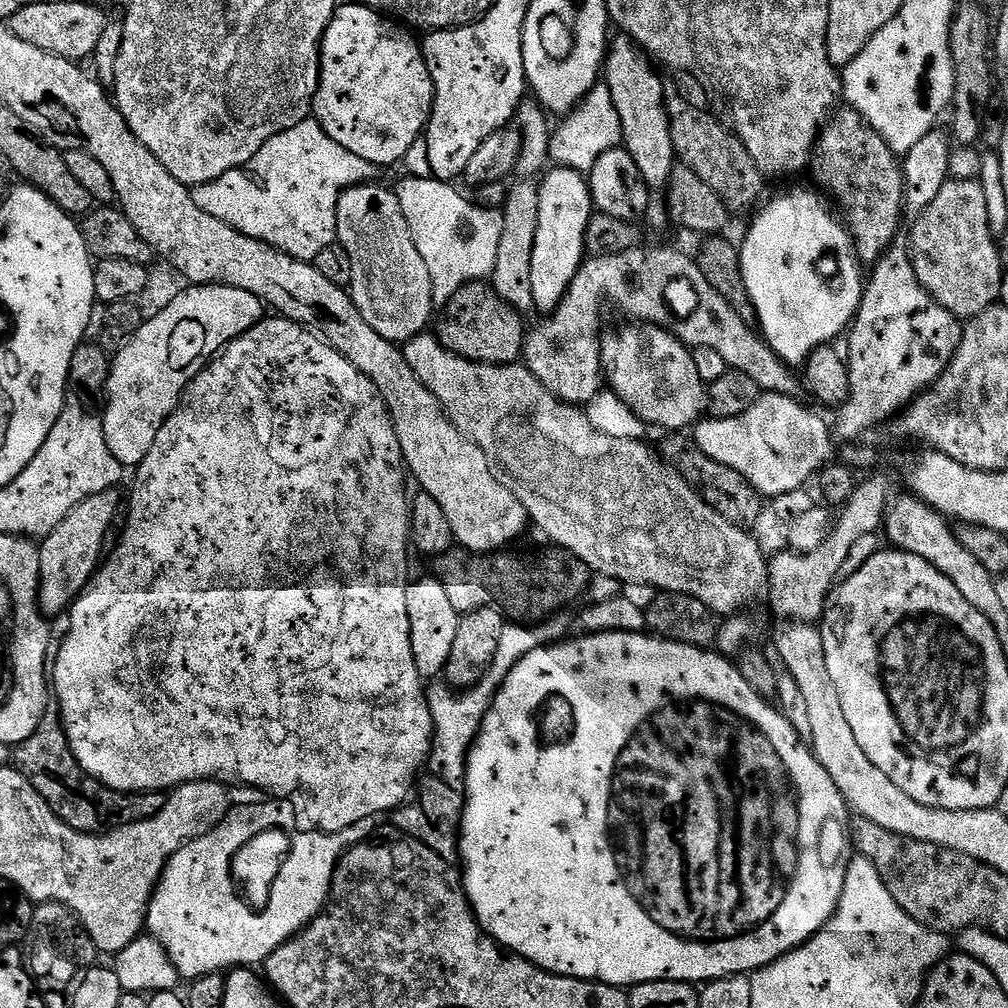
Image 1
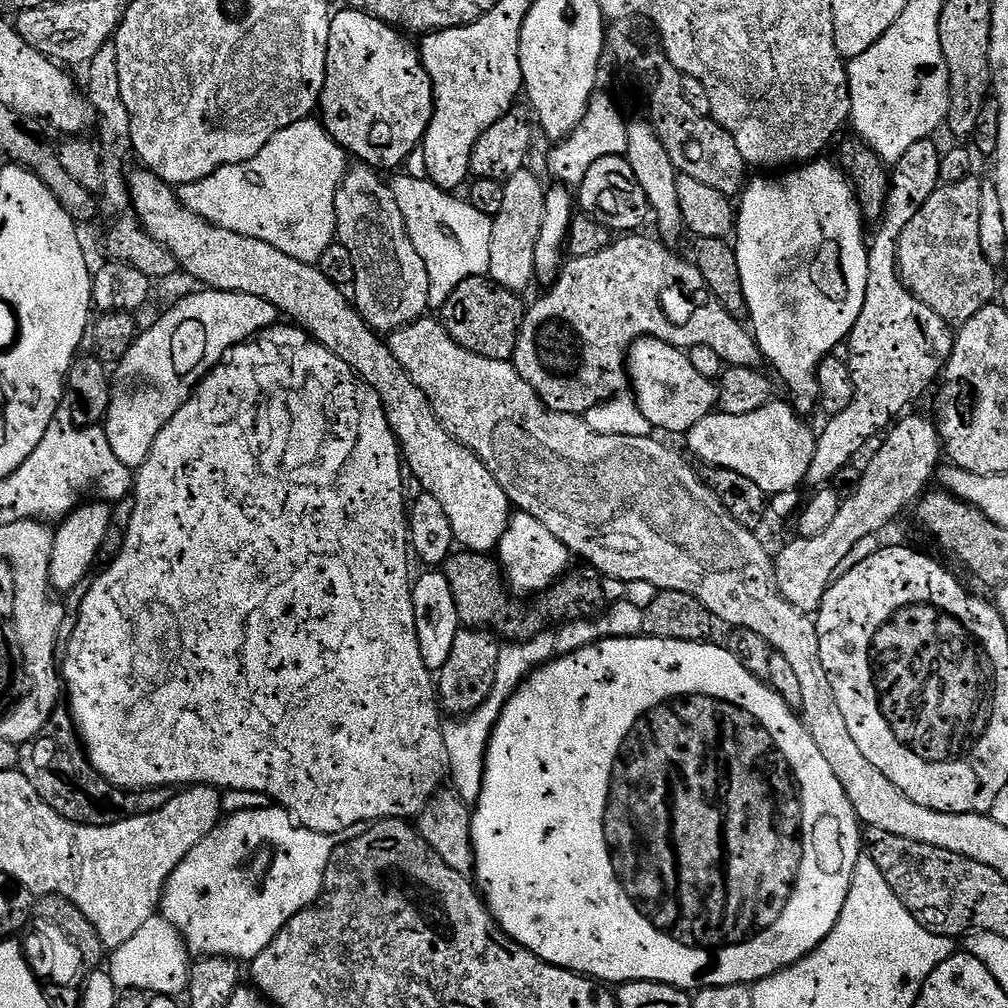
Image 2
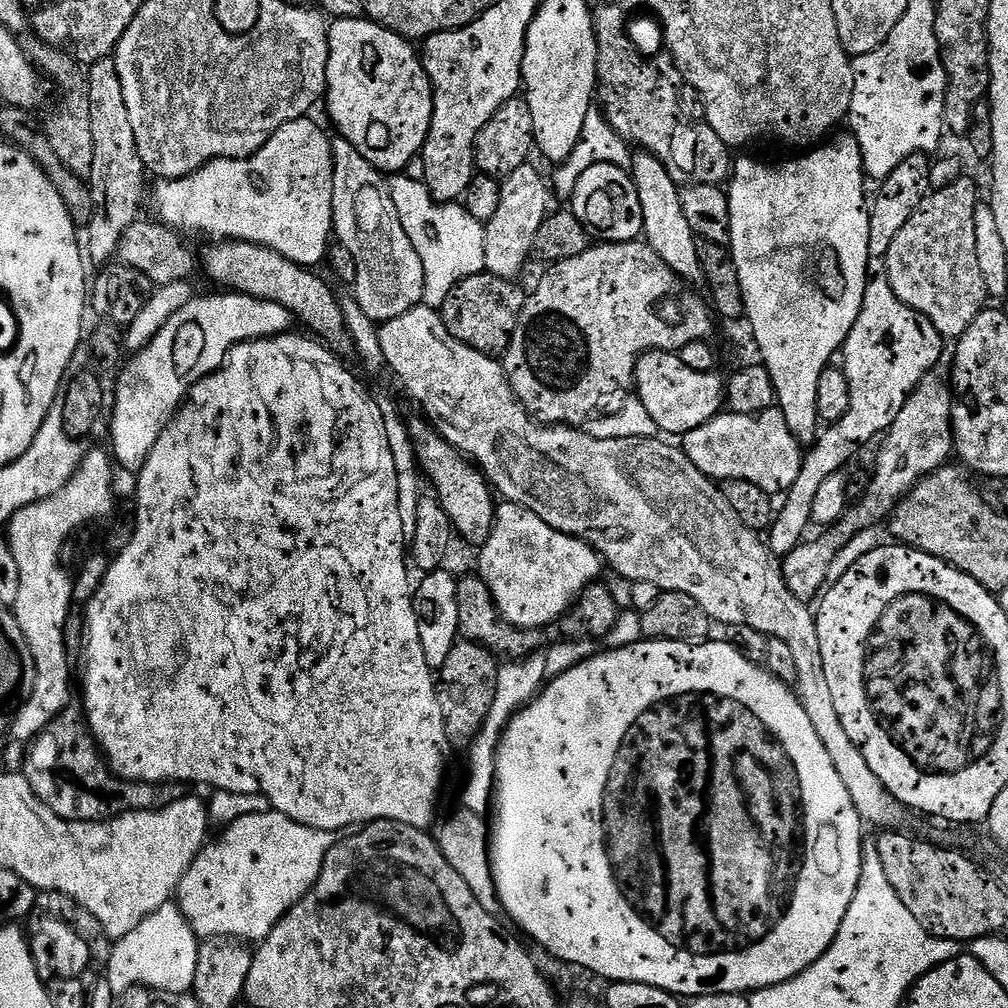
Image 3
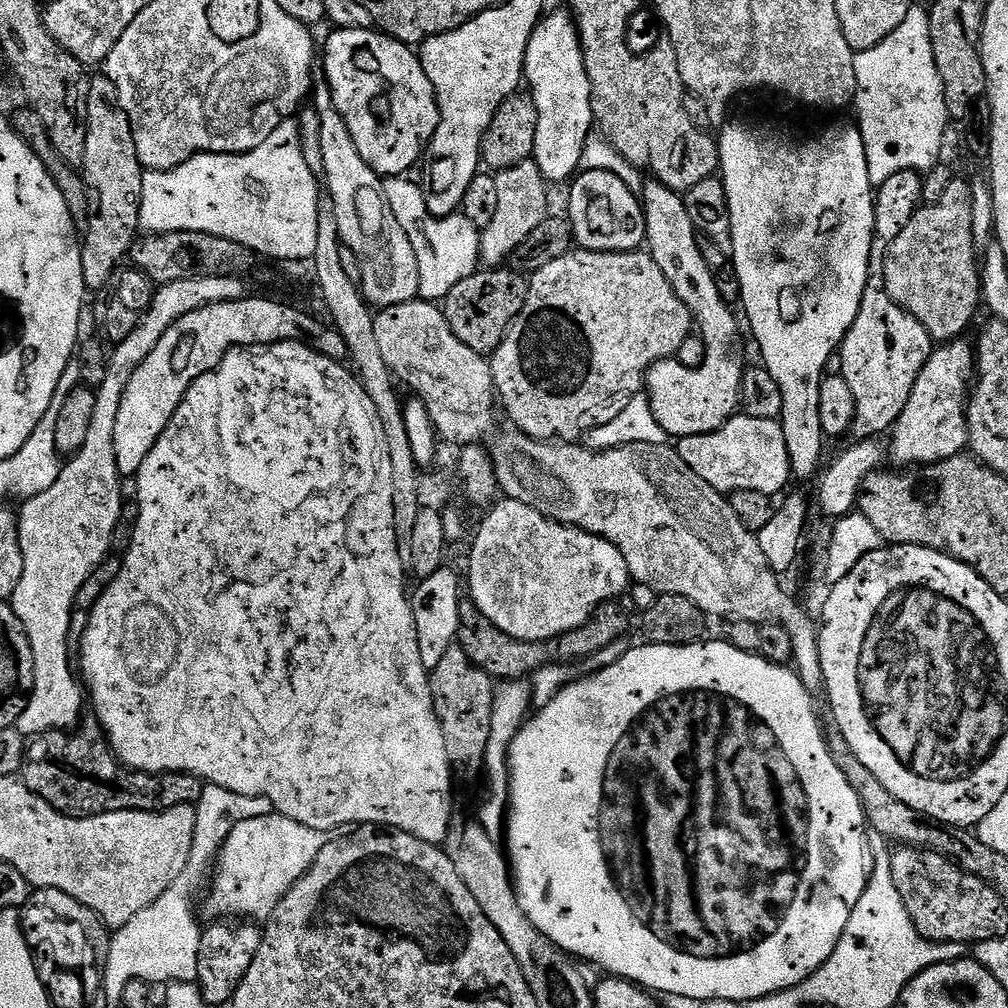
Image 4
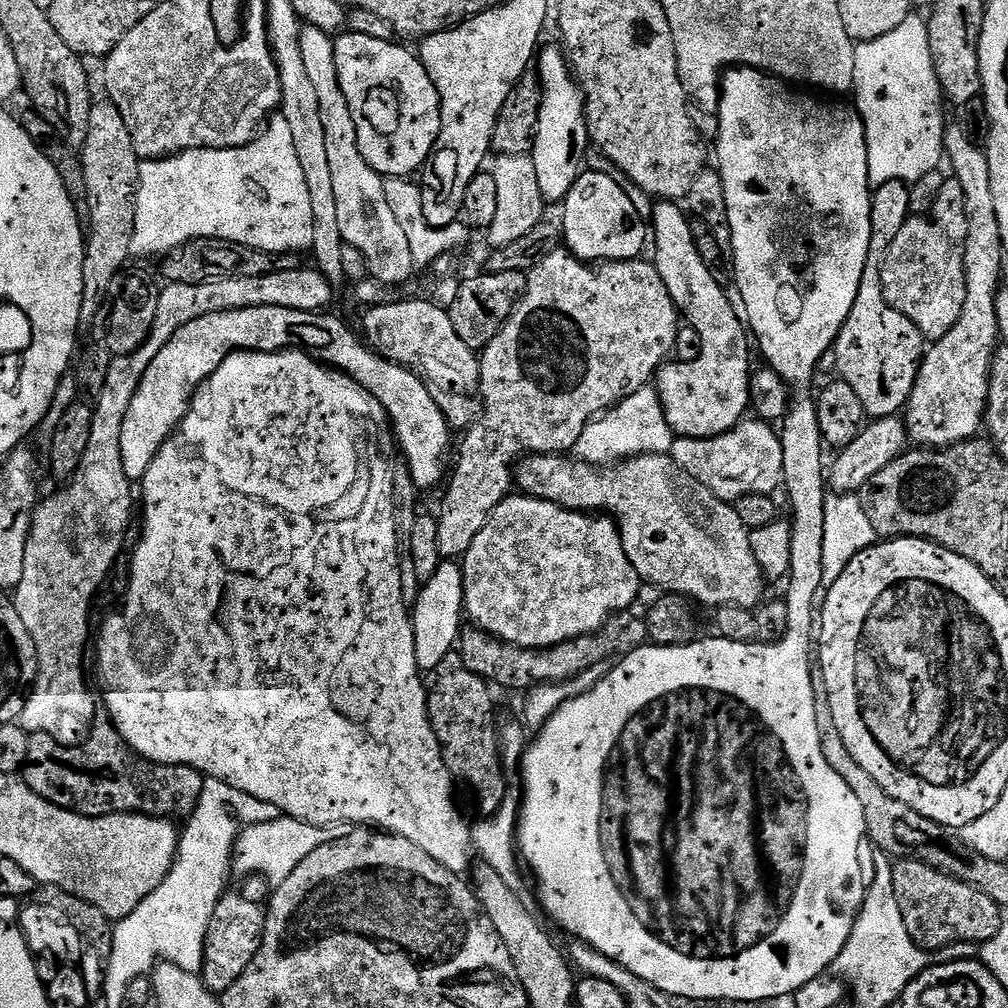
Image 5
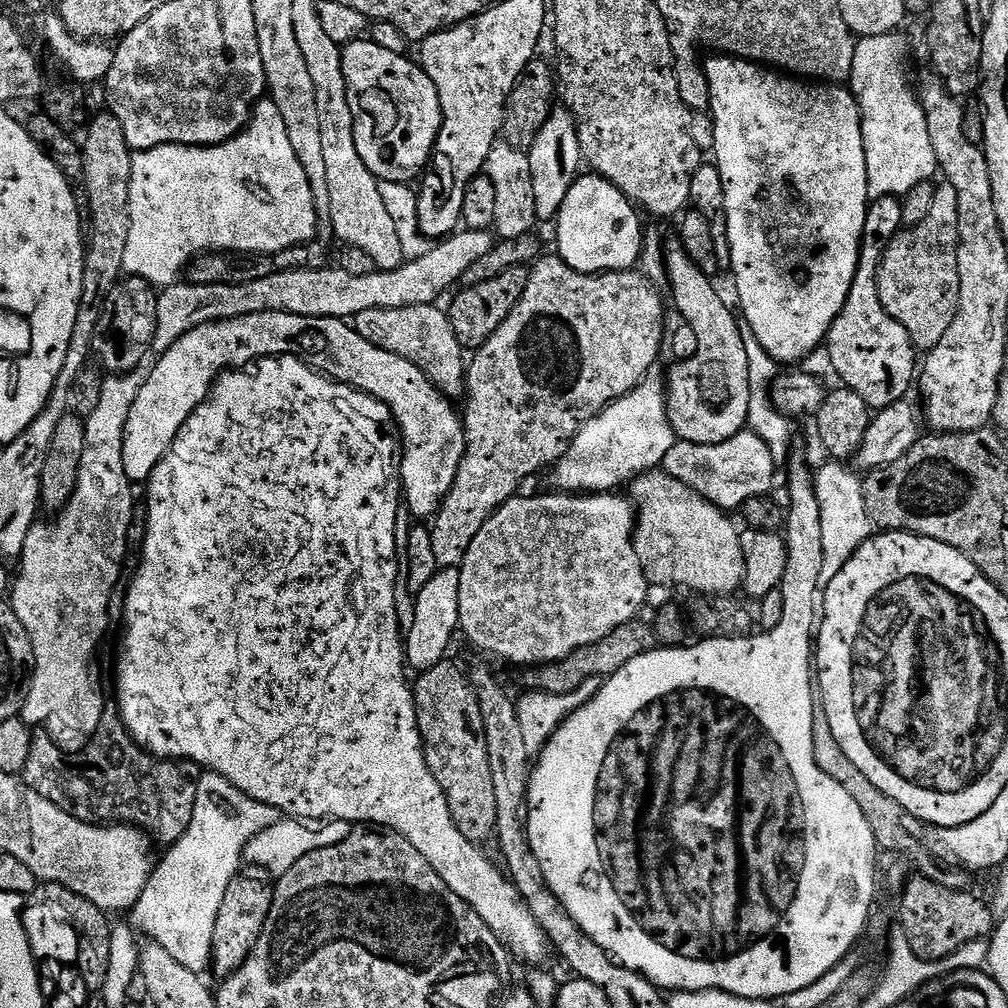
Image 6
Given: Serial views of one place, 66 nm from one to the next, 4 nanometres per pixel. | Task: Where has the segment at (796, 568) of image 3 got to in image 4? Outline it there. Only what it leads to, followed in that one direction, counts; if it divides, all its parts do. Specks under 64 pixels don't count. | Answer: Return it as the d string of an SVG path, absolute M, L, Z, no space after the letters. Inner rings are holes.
M957 338L941 343L939 347L933 351L932 356L926 362L926 366L922 366L922 374L918 374L918 382L914 382L914 390L910 390L910 402L906 402L906 410L902 410L902 414L897 418L895 424L890 429L890 437L892 436L892 448L890 444L890 460L896 466L919 466L921 464L933 464L939 460L945 460L951 456L959 456L968 448L968 417L966 415L966 401L970 395L970 381L974 376L976 366L976 353L971 343L967 344L967 339Z

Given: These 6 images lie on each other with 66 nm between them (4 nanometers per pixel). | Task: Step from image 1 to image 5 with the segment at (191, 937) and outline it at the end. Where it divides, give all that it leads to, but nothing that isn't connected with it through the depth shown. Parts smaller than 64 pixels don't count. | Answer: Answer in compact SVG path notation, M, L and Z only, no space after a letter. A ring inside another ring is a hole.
M287 818L255 824L240 833L240 837L237 838L236 850L232 853L232 867L237 877L263 877L269 885L275 886L286 882L286 878L294 874L298 862L302 862L302 858L307 858L309 854L314 854L318 846L331 840L346 838L346 834L350 834L352 829L353 825L350 824L334 824L331 828L319 828Z

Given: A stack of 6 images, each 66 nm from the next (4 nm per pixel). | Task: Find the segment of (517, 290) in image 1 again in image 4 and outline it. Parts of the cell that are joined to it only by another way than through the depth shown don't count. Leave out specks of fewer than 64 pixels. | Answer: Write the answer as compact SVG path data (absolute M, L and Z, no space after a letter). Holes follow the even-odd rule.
M535 159L518 162L518 166L499 169L495 173L498 182L498 207L490 226L480 233L480 259L485 269L491 270L509 263L511 255L529 238L530 232L550 215L548 191L550 185Z

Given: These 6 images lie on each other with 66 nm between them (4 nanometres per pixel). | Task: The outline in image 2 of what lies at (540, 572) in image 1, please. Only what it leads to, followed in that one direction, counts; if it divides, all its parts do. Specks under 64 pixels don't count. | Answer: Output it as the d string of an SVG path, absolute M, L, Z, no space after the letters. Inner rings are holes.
M456 550L442 565L446 582L450 582L450 594L454 594L454 606L458 610L461 625L465 628L491 630L508 642L530 640L549 625L561 626L575 620L591 620L604 612L604 580L595 568L588 566L585 569L585 572L572 570L561 576L546 594L537 599L540 601L533 606L532 612L527 612L518 601L511 600L516 598L510 595L502 569L491 555Z

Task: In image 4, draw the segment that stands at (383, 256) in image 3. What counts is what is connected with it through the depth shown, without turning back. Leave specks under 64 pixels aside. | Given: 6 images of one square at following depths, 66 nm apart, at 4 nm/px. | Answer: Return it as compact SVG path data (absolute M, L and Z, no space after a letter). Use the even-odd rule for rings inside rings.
M326 82L317 83L310 100L321 120L322 178L328 182L326 192L334 202L340 243L354 250L362 268L358 285L364 299L376 310L417 299L418 258L414 258L414 246L410 246L410 238L394 214L390 192L384 189L385 181L358 154L354 138L350 138L350 126L346 126L346 118L342 118L334 104L332 87Z

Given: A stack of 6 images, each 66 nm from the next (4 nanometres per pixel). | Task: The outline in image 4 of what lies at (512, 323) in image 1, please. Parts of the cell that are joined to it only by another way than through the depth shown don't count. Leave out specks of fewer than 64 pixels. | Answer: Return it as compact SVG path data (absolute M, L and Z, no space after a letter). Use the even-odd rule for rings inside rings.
M508 266L478 270L470 278L462 278L462 282L458 282L458 286L454 286L442 301L444 317L458 342L466 342L470 350L482 357L495 352L526 302L528 282L529 277L525 273L513 271Z

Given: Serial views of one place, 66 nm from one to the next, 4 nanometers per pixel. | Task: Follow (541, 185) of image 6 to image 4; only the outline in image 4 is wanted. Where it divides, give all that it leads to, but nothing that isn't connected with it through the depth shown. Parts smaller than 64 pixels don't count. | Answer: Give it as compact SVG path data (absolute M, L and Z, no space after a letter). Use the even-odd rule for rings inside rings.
M567 11L552 12L536 25L524 59L524 80L538 106L538 134L533 157L549 185L556 186L577 175L579 159L588 137L593 135L592 83L586 74L576 21Z

